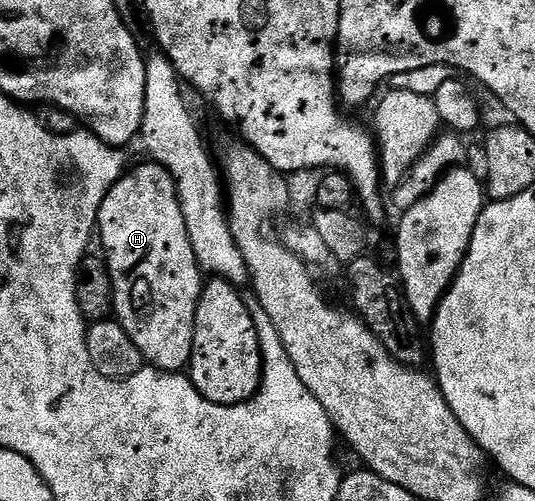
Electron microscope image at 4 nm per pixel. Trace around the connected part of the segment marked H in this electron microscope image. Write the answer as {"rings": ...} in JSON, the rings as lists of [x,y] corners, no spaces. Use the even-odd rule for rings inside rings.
{"rings":[[[147,162],[140,164],[136,169],[125,171],[120,177],[120,181],[105,194],[103,202],[100,203],[98,213],[98,244],[104,247],[102,251],[103,259],[108,266],[110,282],[112,283],[112,306],[115,319],[126,330],[130,336],[130,342],[138,346],[138,350],[144,355],[145,361],[151,367],[159,368],[162,372],[183,373],[192,363],[192,347],[194,346],[194,330],[196,329],[196,311],[198,310],[198,301],[200,293],[204,291],[205,281],[202,279],[202,271],[196,264],[194,250],[190,246],[190,238],[186,234],[186,222],[182,218],[182,206],[176,193],[176,179],[171,176],[160,164]]]}

